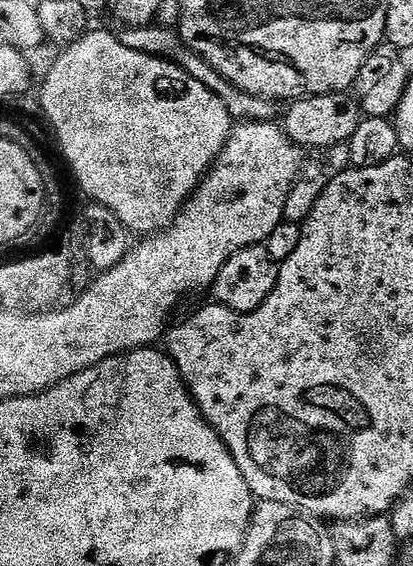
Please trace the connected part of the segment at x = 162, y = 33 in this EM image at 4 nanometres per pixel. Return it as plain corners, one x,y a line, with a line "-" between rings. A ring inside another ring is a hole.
150,24
145,28
128,28
119,35
120,43
126,48
137,50
143,54
149,54
155,58
162,58
169,62
175,62
177,66
183,68
187,74
194,76
194,80
198,80
206,88
210,88
222,100
222,104
226,104
226,108
230,112
230,116
237,123
241,122
266,122
275,119
277,103
271,98
259,98
240,90
234,84
230,84
224,79
209,62
202,60
193,50
190,50
180,38
179,33
175,29
167,30
161,24

